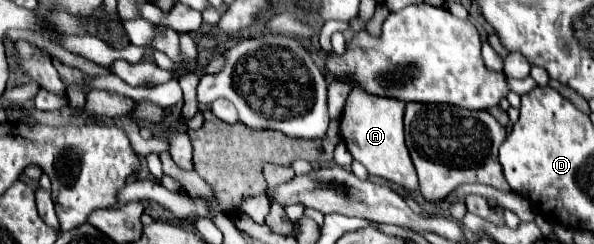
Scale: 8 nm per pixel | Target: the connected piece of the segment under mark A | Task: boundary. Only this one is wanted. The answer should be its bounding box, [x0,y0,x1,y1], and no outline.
[340,89,418,189]

